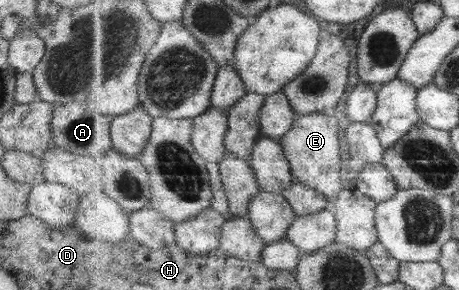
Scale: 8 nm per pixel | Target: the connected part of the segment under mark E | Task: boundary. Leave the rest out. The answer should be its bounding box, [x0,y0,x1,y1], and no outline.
[279,112,346,205]

